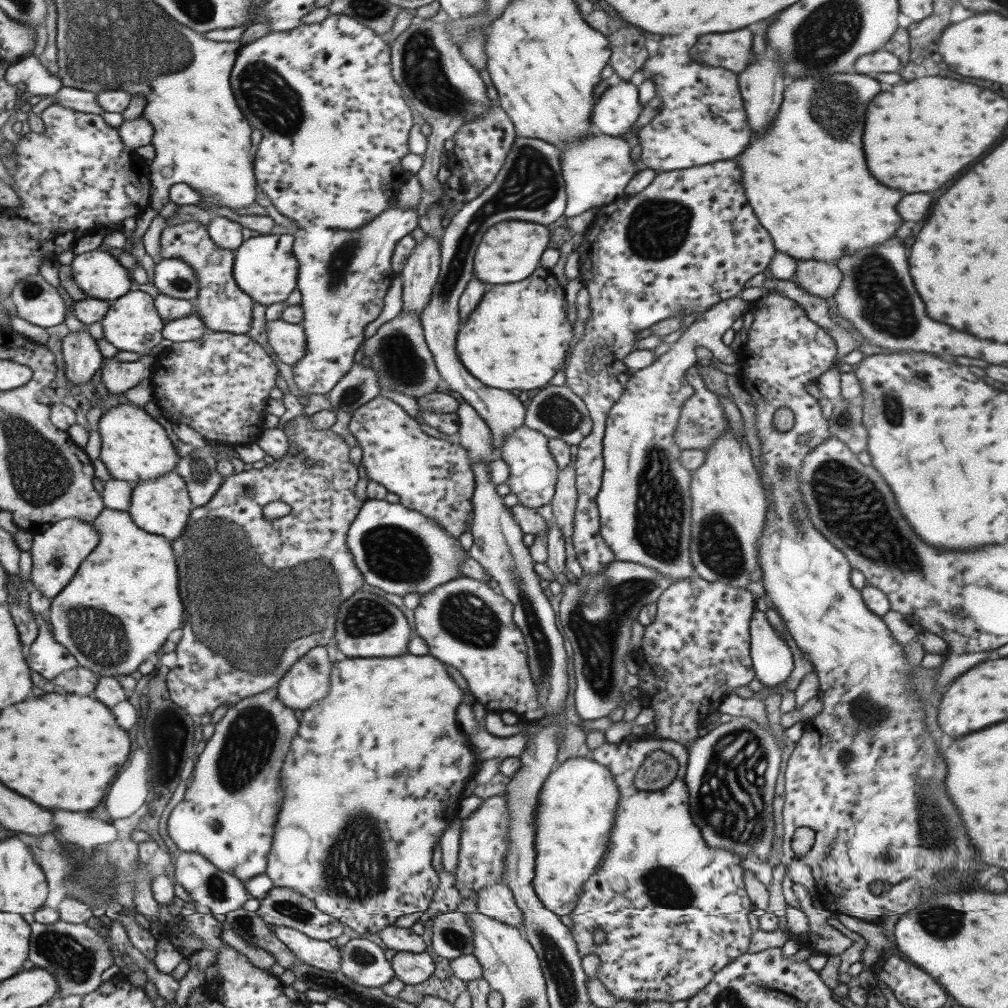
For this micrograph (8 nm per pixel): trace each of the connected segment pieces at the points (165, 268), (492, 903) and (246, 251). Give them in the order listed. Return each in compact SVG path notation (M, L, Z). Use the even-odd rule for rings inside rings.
M178 258L162 259L151 278L159 293L189 300L198 296L198 277L188 263Z
M506 885L484 888L476 894L478 913L507 926L523 931L523 913L518 907L511 889Z
M268 234L243 241L234 251L233 262L233 277L240 290L264 306L284 303L292 290L296 290L298 282L298 259L292 250L294 240L295 235L292 234Z

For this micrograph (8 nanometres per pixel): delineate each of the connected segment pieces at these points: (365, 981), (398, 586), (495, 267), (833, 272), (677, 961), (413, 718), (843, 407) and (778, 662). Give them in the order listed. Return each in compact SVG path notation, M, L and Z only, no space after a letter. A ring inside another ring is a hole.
M364 937L350 940L350 942L339 947L340 951L340 972L350 978L358 985L367 988L381 988L395 978L391 962L386 959L383 949Z
M367 499L350 523L346 546L366 584L401 597L412 592L424 596L436 586L462 577L462 573L458 574L458 566L464 562L467 552L457 537L425 514L401 503L389 504L377 499Z
M504 220L488 228L484 236L481 238L482 244L480 248L476 248L473 258L473 274L476 278L480 278L482 282L488 286L492 284L512 284L512 282L520 282L524 278L528 278L540 266L540 257L544 250L548 248L550 242L550 229L544 224L536 224L535 222L526 222L522 220Z
M796 260L796 274L792 281L808 293L826 299L838 292L842 278L842 269L834 264L822 260Z
M654 736L632 742L605 742L592 752L593 760L606 766L614 775L620 789L620 802L608 851L570 915L573 923L570 933L576 941L578 955L580 958L586 954L600 957L597 979L618 1000L622 998L638 1004L649 1001L673 1004L688 1000L705 989L714 974L747 952L753 933L748 915L756 907L746 892L742 858L722 848L708 847L700 828L694 824L688 806L690 794L684 782L689 754L682 743ZM654 750L662 750L678 760L676 778L662 790L640 790L635 785L636 773ZM598 927L606 933L606 940L594 944L592 936Z
M410 653L396 658L347 658L344 662L333 660L330 694L322 698L322 702L316 702L314 706L303 711L298 734L294 736L290 752L282 764L280 785L284 789L284 798L272 834L273 844L265 874L273 881L274 887L296 890L300 895L311 898L318 910L360 934L379 933L380 930L395 925L400 916L423 914L429 909L432 896L440 886L438 872L432 865L434 847L439 844L448 826L444 816L448 802L452 800L452 796L462 799L462 790L474 774L476 760L469 736L461 730L456 718L458 704L463 702L464 686L457 676L452 680L446 670L442 672L442 668L446 666L432 656L416 656Z
M838 398L828 418L829 434L840 439L856 454L867 450L868 430L863 424L863 406Z
M756 609L752 614L749 627L751 635L749 652L755 678L765 687L784 684L794 668L790 646L770 625L765 612Z

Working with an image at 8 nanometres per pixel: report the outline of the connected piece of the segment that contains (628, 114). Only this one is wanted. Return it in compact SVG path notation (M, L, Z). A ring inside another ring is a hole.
M620 79L618 84L609 86L598 96L590 122L595 131L620 138L632 130L642 110L638 88Z

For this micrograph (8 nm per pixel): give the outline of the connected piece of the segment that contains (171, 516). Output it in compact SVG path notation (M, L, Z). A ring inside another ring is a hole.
M175 470L160 478L136 482L132 488L132 499L130 508L128 508L130 518L138 527L150 534L163 536L169 541L182 536L192 510L192 501L189 498L186 481Z

